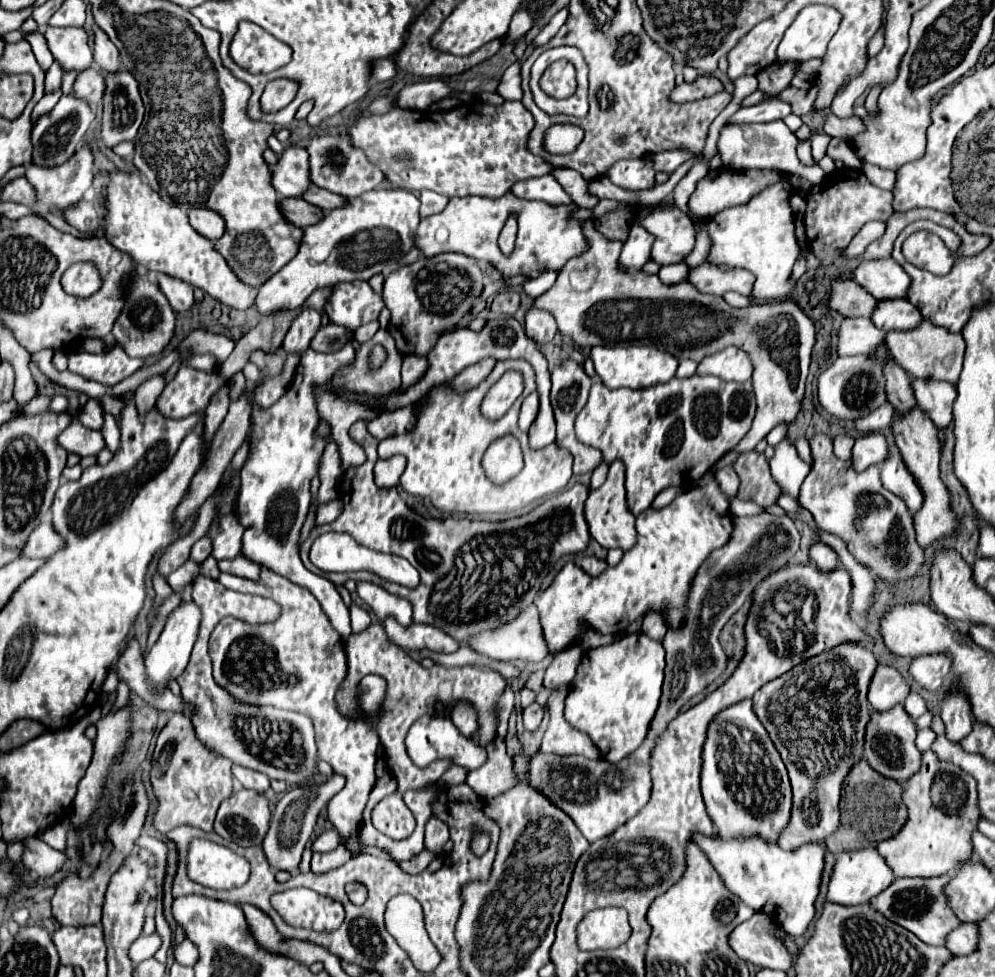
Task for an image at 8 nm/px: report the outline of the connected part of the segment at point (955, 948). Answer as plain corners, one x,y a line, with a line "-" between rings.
960,924
946,936
946,948
958,956
958,954
970,954
976,948
976,926
974,924

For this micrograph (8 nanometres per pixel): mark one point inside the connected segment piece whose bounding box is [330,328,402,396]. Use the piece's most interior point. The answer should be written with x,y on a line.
355,378

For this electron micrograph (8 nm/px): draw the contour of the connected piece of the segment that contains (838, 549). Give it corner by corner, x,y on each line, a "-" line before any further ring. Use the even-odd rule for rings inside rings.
816,528
820,540
824,544
828,544
836,554
838,554
838,560
840,564
848,570
850,578
852,578
852,604
856,608
856,612
864,612
868,610
870,602
872,602
872,592
874,592
874,578
870,574
870,570
866,566
862,566
846,548
844,540
840,540
838,536
822,530
822,528

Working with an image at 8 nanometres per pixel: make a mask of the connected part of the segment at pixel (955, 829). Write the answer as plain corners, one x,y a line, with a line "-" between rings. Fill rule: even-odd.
932,750
922,754
922,768
908,780
902,780
902,800
908,808
906,824
894,838
876,844
878,854
886,860
896,878
928,878
940,874
954,874
958,864
970,858
970,834
978,820
978,792
972,776
964,774
952,764
940,762
-
946,774
958,782
934,782
936,776

